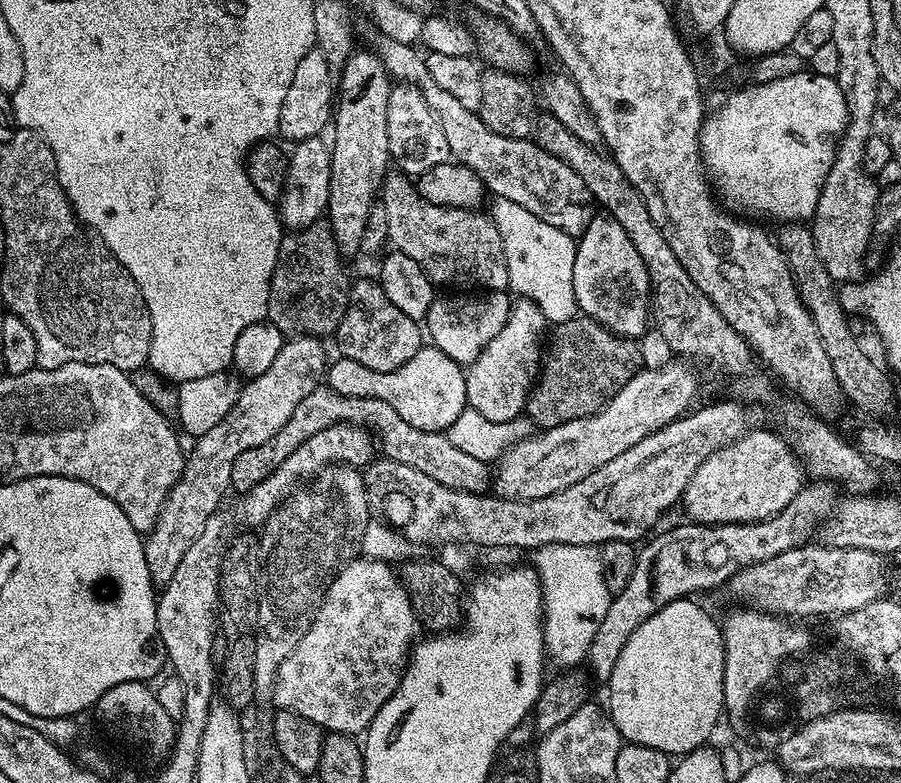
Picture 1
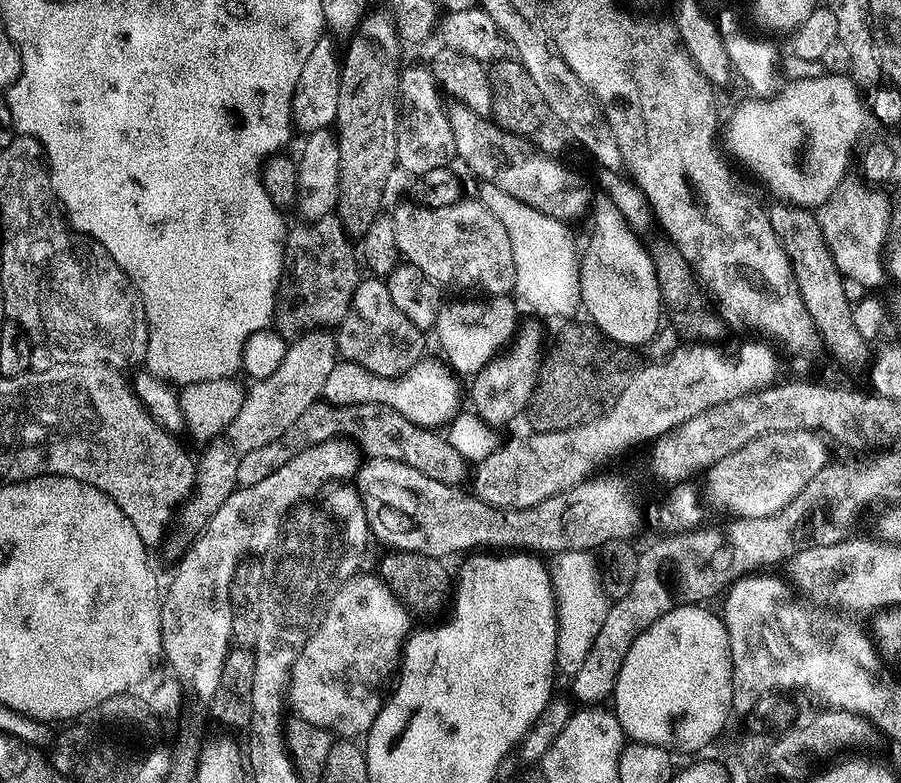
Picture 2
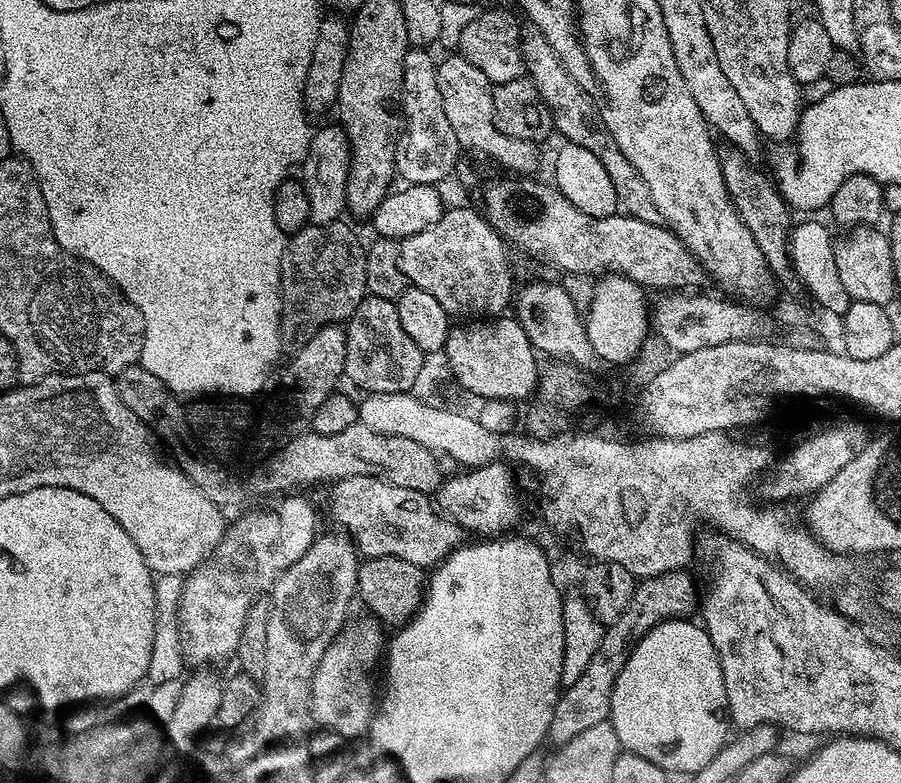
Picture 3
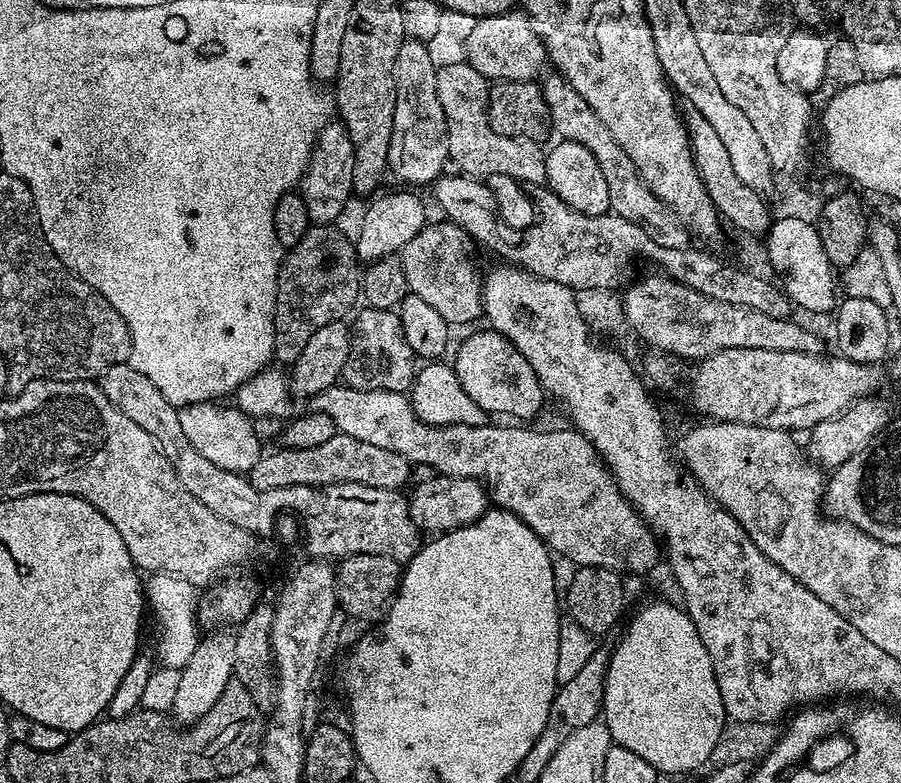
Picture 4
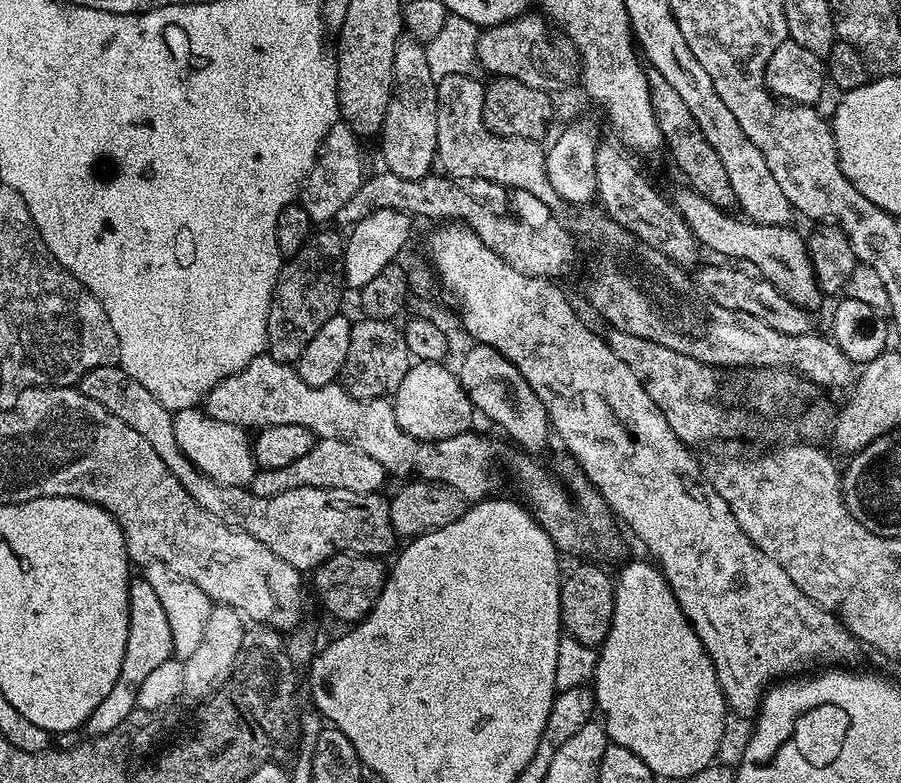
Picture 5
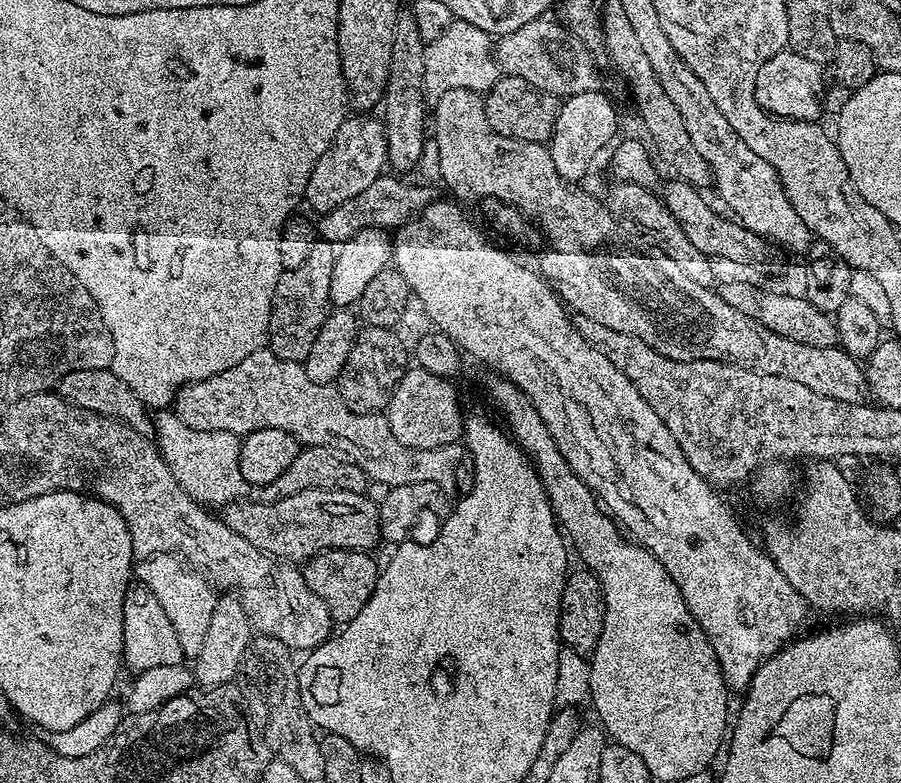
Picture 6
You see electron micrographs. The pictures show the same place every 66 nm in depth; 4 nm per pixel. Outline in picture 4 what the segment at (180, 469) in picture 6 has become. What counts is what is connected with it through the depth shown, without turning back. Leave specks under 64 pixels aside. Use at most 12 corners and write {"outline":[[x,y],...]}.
{"outline":[[223,403],[179,409],[214,466],[243,473],[261,451],[253,417]]}

